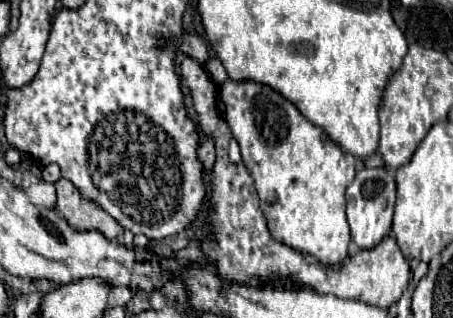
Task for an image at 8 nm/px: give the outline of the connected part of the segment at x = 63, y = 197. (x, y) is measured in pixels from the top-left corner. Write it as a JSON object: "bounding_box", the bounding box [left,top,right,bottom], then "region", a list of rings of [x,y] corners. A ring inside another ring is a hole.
{"bounding_box":[55,178,123,240],"region":[[[65,178],[57,180],[55,188],[57,188],[57,210],[61,208],[61,216],[71,224],[71,228],[75,228],[77,232],[97,230],[103,236],[107,236],[107,240],[117,240],[119,236],[123,236],[123,228],[119,224],[115,230],[115,218],[103,212],[103,208],[99,208],[97,204],[83,200],[69,180]]]}

